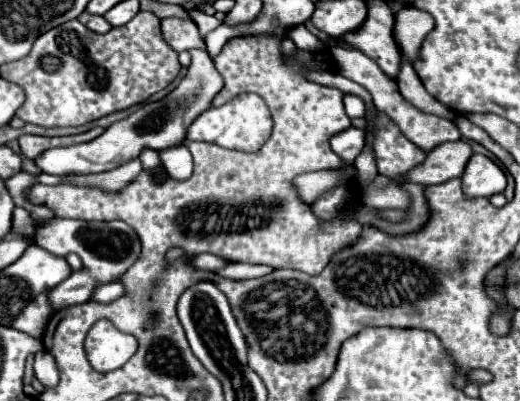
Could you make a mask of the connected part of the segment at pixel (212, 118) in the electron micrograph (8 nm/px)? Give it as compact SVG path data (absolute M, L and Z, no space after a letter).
M243 93L231 99L229 103L221 107L211 107L203 115L199 115L187 129L187 139L215 143L225 149L237 149L237 151L259 151L259 147L269 139L271 129L273 129L273 121L265 101L259 95Z

